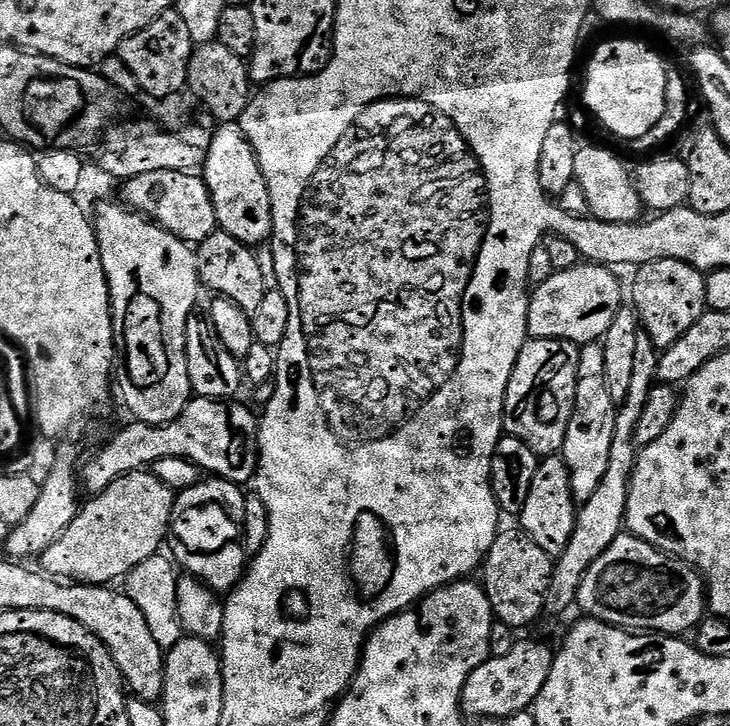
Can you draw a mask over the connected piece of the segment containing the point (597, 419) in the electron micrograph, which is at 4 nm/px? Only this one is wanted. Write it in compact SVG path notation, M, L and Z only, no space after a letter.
M602 343L585 344L580 348L578 358L578 386L574 390L574 414L570 426L566 426L566 442L562 449L564 465L570 474L572 497L577 505L583 506L598 490L606 475L606 465L610 462L610 446L614 446L614 426L618 405L606 390L604 375L606 362L602 355Z

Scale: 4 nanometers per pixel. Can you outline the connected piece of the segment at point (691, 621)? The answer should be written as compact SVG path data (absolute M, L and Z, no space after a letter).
M622 534L610 545L590 566L590 570L582 578L578 608L581 608L585 617L601 620L615 628L629 630L643 630L648 634L667 634L679 637L688 634L706 615L706 585L703 576L687 564L685 560L677 560L674 556L667 556L650 546L642 538L631 534Z

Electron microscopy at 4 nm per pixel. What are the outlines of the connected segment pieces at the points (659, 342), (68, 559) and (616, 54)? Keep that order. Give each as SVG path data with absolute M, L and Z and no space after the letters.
M658 260L641 264L635 269L636 281L632 284L631 307L640 316L640 327L654 342L657 350L668 348L706 311L705 273L686 262Z
M151 471L126 474L87 502L68 529L38 558L47 575L65 582L108 586L163 549L164 536L166 540L172 527L174 492Z
M608 40L605 44L600 44L596 48L596 53L592 56L592 61L588 64L588 81L584 84L584 104L600 119L600 124L608 132L613 132L620 140L631 142L642 138L642 134L650 134L654 126L658 123L658 118L662 118L662 110L666 110L666 82L668 81L669 65L664 65L664 60L656 52L651 52L640 40Z

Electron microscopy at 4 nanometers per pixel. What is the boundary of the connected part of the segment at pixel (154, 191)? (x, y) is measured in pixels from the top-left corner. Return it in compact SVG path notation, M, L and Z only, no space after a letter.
M154 170L151 174L138 174L138 178L123 181L122 188L122 200L127 207L161 224L189 246L199 246L218 231L214 202L203 175L178 170Z

